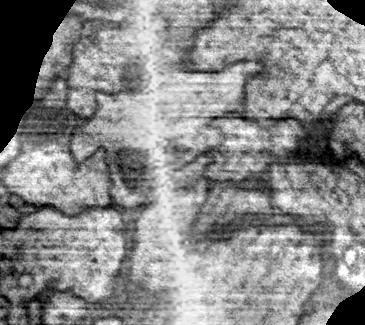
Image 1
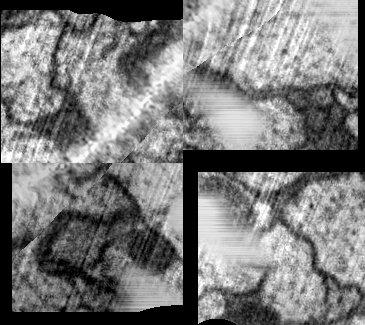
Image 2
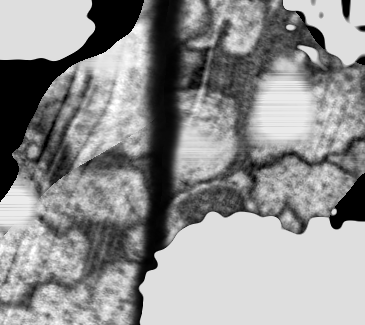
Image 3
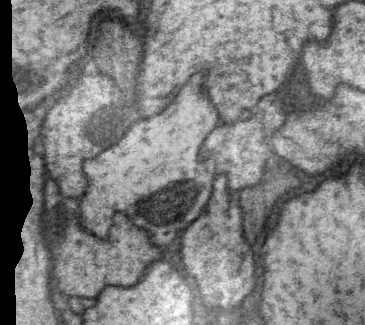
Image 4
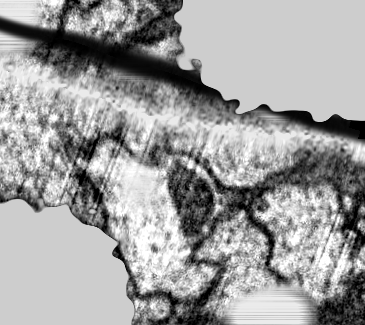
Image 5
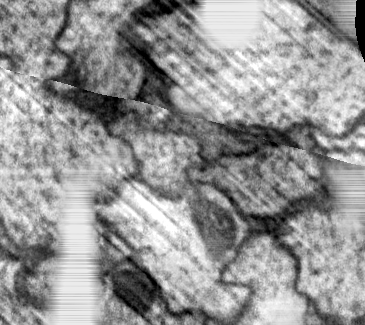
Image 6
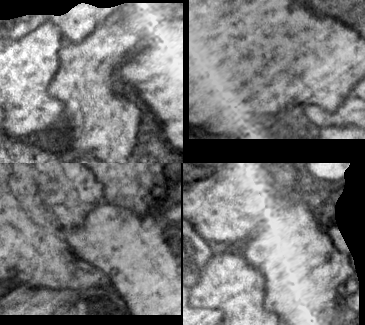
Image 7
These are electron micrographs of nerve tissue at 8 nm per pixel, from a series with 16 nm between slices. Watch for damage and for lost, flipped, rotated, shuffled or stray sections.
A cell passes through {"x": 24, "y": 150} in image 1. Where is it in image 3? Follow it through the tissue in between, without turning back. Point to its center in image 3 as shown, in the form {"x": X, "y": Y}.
{"x": 322, "y": 195}

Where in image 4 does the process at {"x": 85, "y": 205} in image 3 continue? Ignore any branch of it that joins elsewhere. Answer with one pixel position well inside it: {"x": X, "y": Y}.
{"x": 313, "y": 141}

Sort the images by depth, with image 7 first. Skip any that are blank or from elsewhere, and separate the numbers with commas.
7, 6, 5, 4, 3, 2, 1

